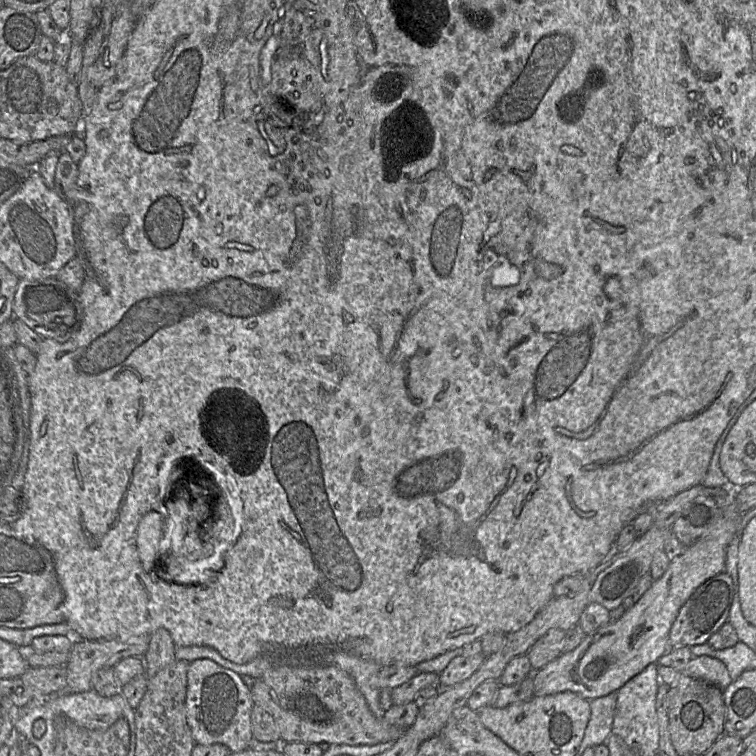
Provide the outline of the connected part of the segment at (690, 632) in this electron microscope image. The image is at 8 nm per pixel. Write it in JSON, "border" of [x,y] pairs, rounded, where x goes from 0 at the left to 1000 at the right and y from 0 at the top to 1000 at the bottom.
{"border":[[[959,755],[935,766],[899,804],[885,835],[886,857],[927,853],[962,821],[970,795],[970,767]]]}

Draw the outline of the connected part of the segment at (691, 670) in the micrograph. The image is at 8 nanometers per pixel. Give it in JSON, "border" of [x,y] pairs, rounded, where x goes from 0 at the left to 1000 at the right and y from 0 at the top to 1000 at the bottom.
{"border":[[[935,866],[917,868],[901,889],[938,902],[952,911],[959,911],[968,902],[960,880],[951,872]]]}

